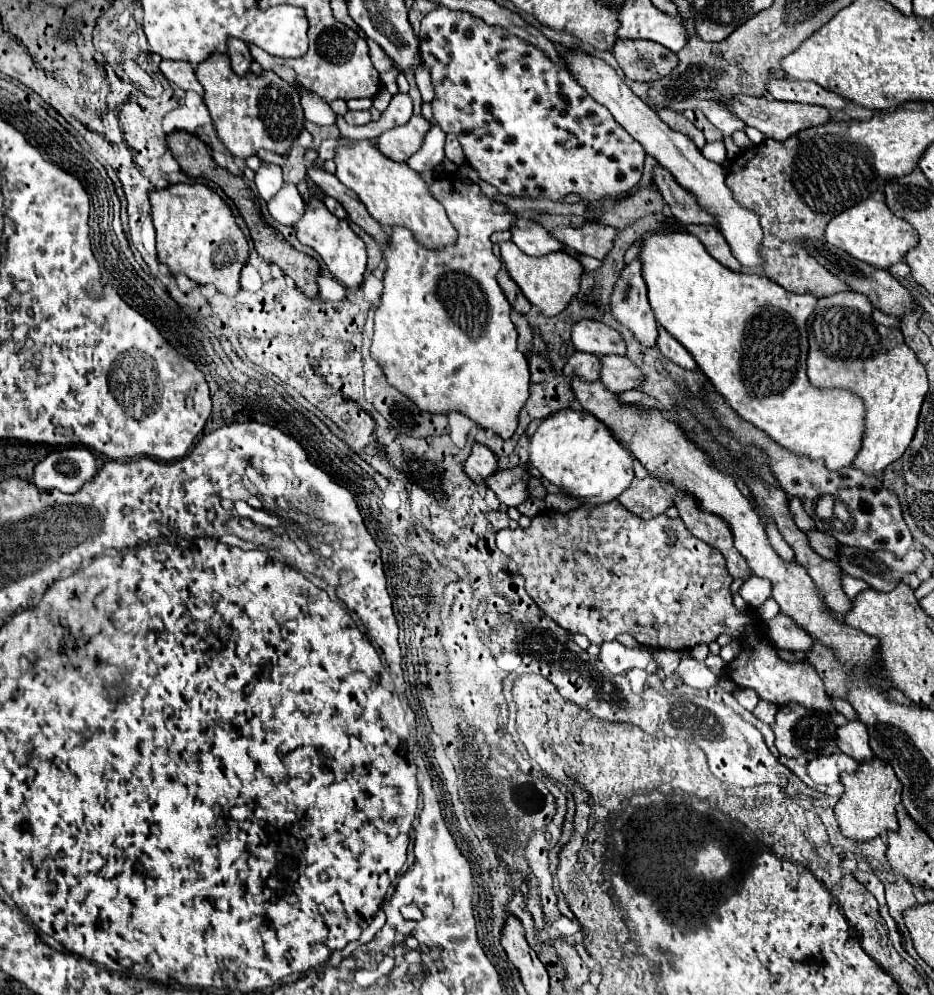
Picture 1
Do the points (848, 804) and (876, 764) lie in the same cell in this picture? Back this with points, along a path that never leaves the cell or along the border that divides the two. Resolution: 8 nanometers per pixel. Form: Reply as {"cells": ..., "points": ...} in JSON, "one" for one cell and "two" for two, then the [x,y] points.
{"cells":"one","points":[[873,789]]}

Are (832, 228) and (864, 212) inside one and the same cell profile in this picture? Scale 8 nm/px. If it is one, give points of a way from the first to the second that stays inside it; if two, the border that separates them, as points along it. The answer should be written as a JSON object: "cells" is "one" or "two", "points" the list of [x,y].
{"cells":"one","points":[[849,228]]}

